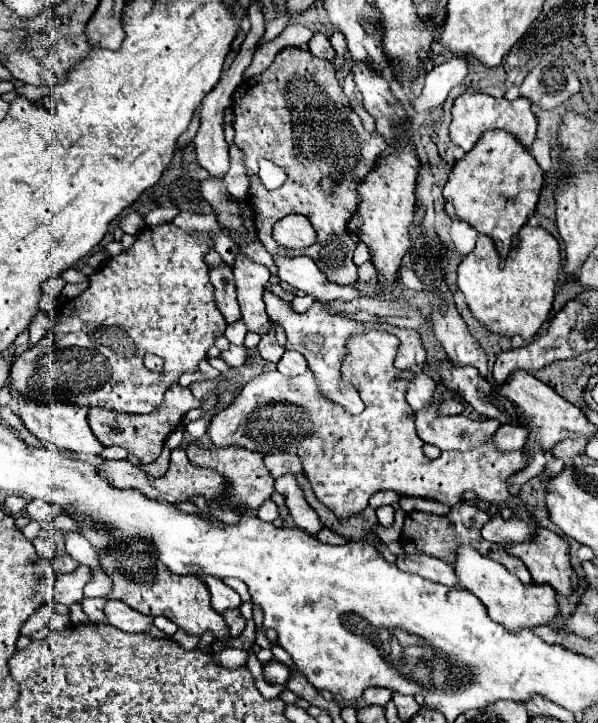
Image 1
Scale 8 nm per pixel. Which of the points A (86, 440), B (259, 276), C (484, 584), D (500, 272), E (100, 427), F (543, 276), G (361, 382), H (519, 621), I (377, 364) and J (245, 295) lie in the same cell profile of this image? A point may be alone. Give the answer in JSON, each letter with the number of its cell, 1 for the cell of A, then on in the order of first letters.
{"A":1,"B":2,"C":3,"D":4,"E":5,"F":4,"G":6,"H":3,"I":6,"J":2}

